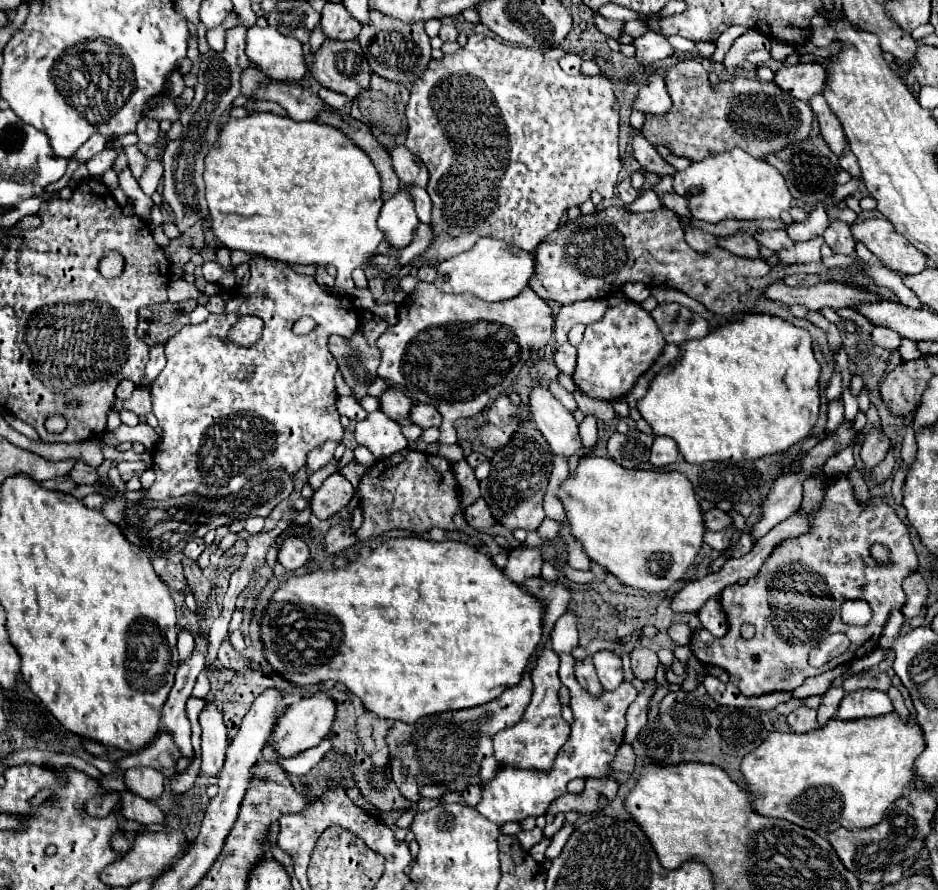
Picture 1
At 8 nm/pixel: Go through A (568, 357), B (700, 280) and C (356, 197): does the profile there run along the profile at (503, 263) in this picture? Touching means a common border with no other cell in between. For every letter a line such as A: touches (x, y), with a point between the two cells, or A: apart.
A: apart
B: touches (532, 268)
C: apart

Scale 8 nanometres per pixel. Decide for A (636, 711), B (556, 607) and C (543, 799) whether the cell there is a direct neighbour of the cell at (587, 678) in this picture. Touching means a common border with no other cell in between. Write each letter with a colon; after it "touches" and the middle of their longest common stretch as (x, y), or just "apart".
A: apart
B: apart
C: touches (582, 684)

